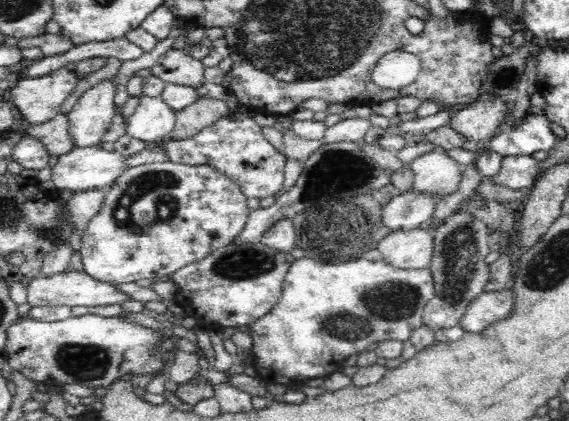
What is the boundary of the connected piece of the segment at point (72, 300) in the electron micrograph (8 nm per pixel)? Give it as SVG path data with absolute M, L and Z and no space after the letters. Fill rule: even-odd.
M77 271L63 272L52 278L42 278L41 276L28 288L27 302L31 307L47 305L66 305L70 307L86 306L92 308L95 306L121 306L124 302L132 302L131 296L118 290L118 288L108 282L95 280L87 273L78 273Z

